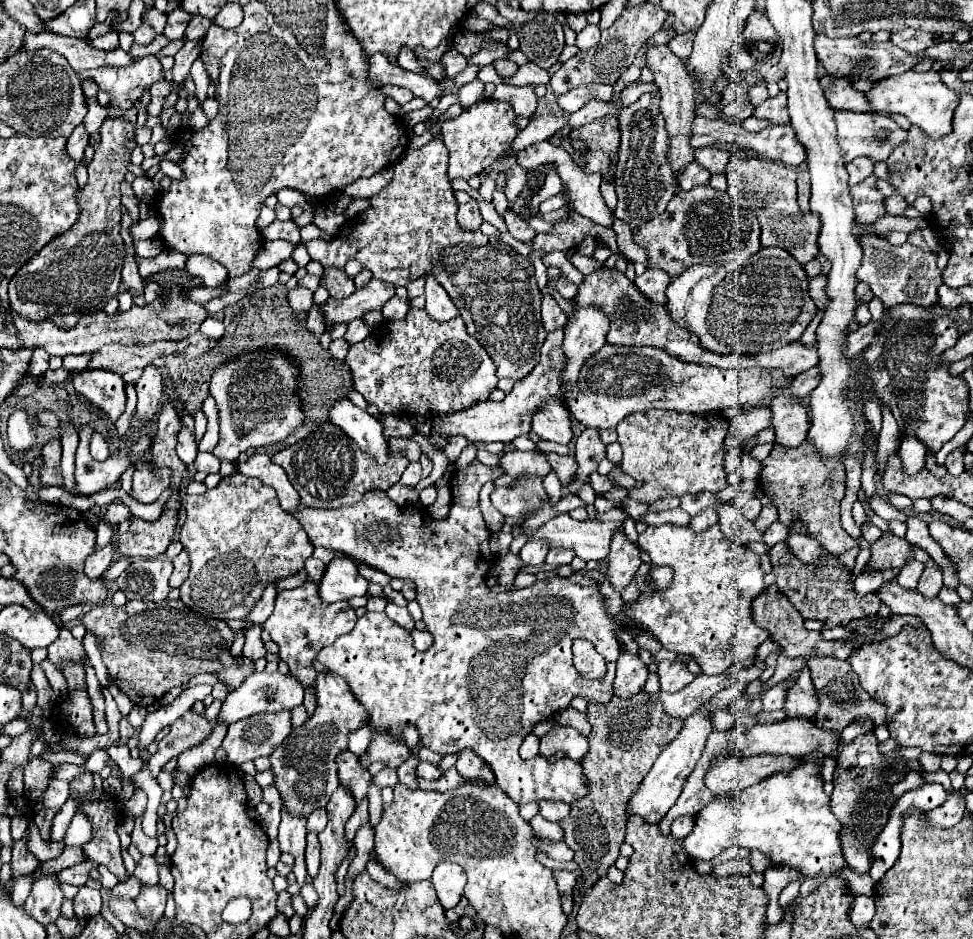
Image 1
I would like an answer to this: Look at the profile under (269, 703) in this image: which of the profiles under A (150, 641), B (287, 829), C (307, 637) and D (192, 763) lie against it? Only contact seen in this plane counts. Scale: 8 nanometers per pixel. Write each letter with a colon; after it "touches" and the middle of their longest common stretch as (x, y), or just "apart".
A: touches (242, 682)
B: apart
C: touches (297, 679)
D: touches (222, 722)

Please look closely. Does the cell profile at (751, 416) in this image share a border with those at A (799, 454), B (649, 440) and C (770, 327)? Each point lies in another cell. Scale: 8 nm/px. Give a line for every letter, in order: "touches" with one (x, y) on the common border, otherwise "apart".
A: apart
B: touches (724, 437)
C: apart

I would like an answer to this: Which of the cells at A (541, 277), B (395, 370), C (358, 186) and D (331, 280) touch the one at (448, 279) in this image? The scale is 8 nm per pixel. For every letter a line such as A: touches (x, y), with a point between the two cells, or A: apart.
A: touches (535, 277)
B: touches (481, 345)
C: touches (384, 186)
D: touches (333, 267)

